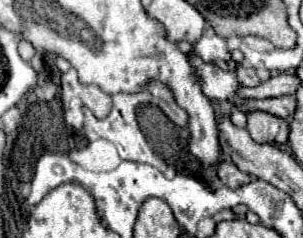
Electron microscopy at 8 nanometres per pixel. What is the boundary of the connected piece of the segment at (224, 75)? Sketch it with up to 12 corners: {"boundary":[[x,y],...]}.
{"boundary":[[189,53],[203,93],[215,101],[235,101],[241,81],[233,71],[203,63]]}

